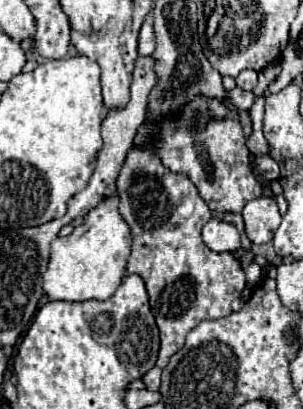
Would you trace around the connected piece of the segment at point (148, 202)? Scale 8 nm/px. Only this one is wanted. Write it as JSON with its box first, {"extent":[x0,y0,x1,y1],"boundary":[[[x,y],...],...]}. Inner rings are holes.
{"extent":[116,148,246,368],"boundary":[[[132,148],[126,156],[126,162],[120,170],[120,176],[116,180],[118,186],[118,196],[120,196],[120,214],[124,220],[130,224],[134,242],[132,242],[132,254],[128,258],[128,274],[140,274],[146,282],[146,290],[150,296],[150,306],[152,314],[156,318],[158,330],[160,330],[160,352],[156,366],[164,368],[170,360],[172,354],[176,354],[186,340],[186,334],[196,328],[204,320],[214,320],[232,314],[232,300],[238,298],[246,286],[244,272],[240,268],[240,262],[236,260],[232,253],[212,252],[200,238],[202,226],[212,218],[206,202],[198,196],[196,188],[192,182],[182,176],[182,174],[172,174],[152,150],[142,150],[142,148]],[[188,198],[194,204],[194,210],[190,216],[182,216],[178,212],[180,202]]]}

